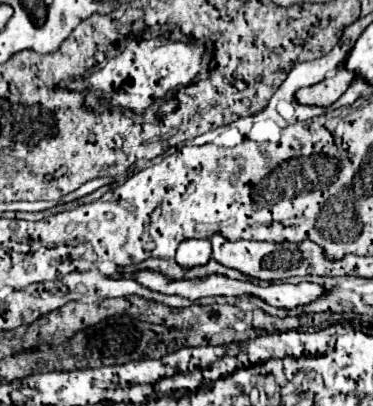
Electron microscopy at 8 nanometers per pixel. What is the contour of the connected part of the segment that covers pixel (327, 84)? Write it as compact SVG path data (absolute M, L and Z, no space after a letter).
M342 62L332 78L326 78L324 82L318 82L316 86L300 88L296 92L296 100L300 104L326 108L326 106L334 104L346 92L346 88L352 84L354 78L356 78L356 74L352 74L350 70L344 70L344 62Z

